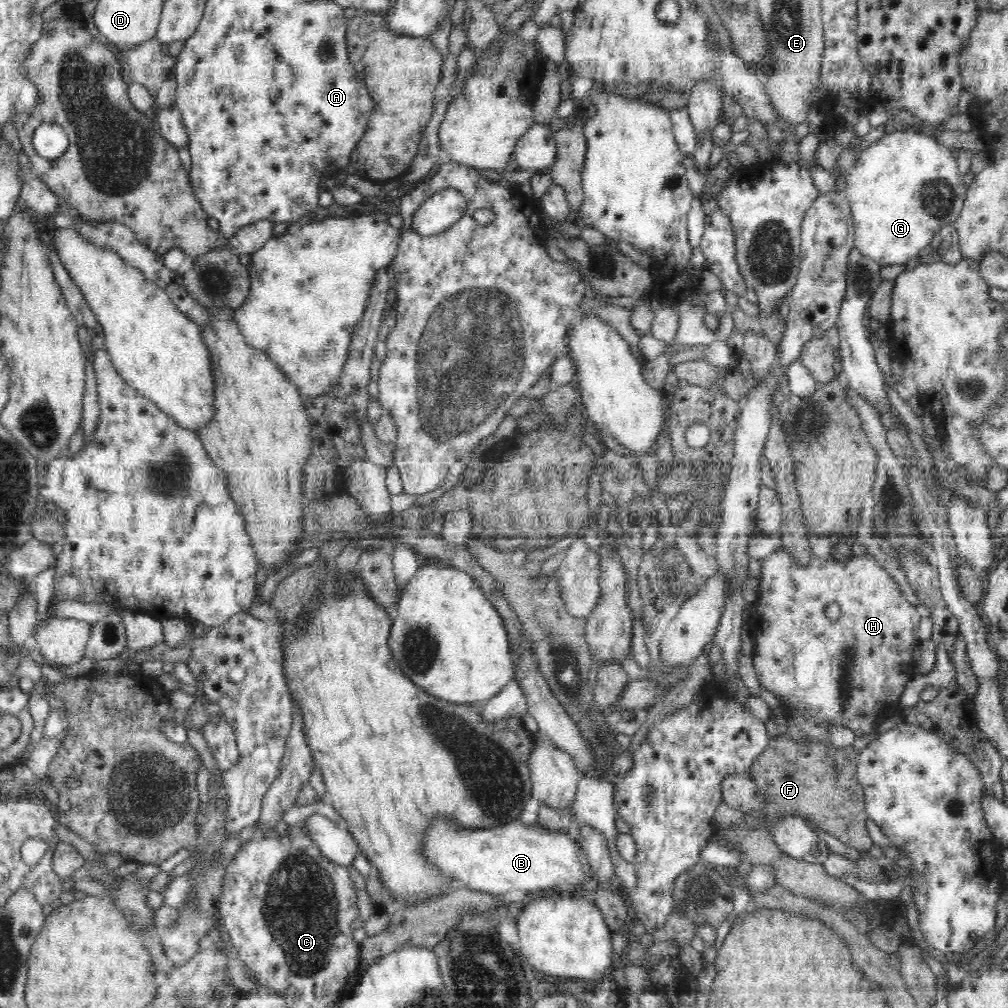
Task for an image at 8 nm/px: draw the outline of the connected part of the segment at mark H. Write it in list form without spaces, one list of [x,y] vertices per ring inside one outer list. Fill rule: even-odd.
[[[781,547],[770,554],[766,559],[762,560],[760,570],[760,598],[754,606],[754,620],[758,622],[760,632],[756,634],[756,649],[753,656],[753,664],[755,673],[757,674],[757,683],[766,690],[773,692],[776,698],[782,701],[788,701],[791,706],[791,713],[789,720],[794,723],[808,738],[814,741],[828,742],[828,729],[827,726],[844,726],[850,728],[855,733],[855,736],[864,736],[865,734],[872,734],[877,732],[876,722],[880,718],[880,714],[884,712],[884,708],[888,704],[894,704],[901,700],[901,694],[905,686],[917,674],[915,672],[916,664],[914,664],[914,648],[918,646],[921,641],[918,637],[918,628],[920,624],[920,614],[916,611],[916,607],[906,601],[897,587],[896,582],[889,576],[888,572],[883,569],[878,562],[870,555],[865,556],[851,556],[843,563],[837,562],[834,558],[828,561],[820,561],[813,558],[808,566],[800,566],[790,557],[788,552],[784,551]],[[829,602],[839,604],[841,616],[836,621],[830,621],[826,617],[825,608]]]

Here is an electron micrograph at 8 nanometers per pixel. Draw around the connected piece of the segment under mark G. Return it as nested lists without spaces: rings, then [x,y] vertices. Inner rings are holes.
[[[912,128],[886,133],[886,136],[862,150],[845,182],[845,195],[853,216],[854,236],[851,244],[881,266],[905,264],[907,260],[917,256],[935,240],[942,227],[956,222],[967,196],[956,151],[940,145],[934,137]]]

